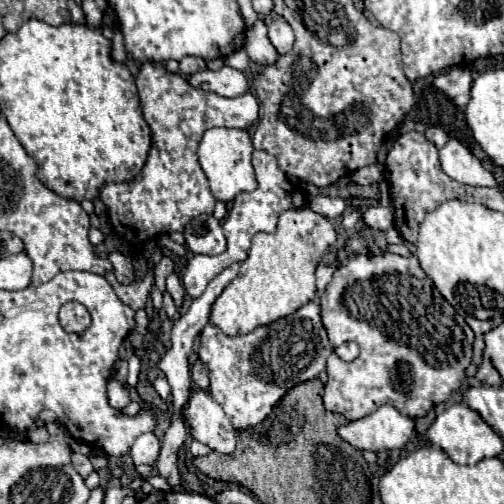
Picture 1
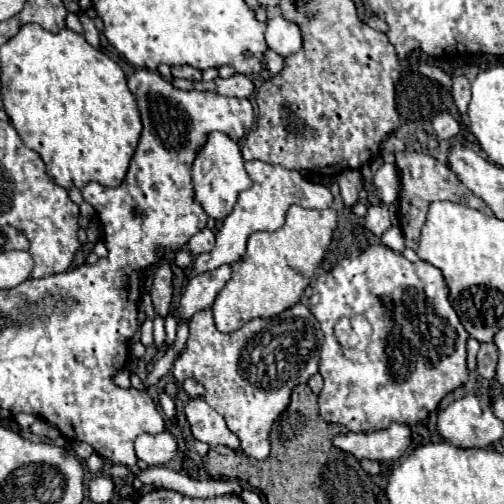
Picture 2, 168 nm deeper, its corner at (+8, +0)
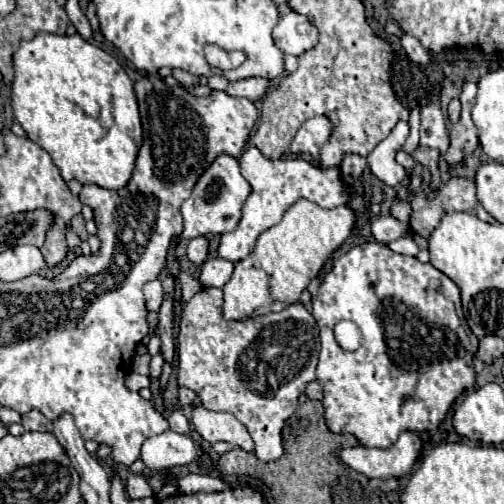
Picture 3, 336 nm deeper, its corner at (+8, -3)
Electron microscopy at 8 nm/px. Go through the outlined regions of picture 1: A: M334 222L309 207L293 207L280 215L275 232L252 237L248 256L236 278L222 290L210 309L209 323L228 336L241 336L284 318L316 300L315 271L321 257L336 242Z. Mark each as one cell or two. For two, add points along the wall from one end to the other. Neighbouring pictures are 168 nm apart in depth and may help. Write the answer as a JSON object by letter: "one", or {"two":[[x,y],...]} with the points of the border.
{"A":"one"}

